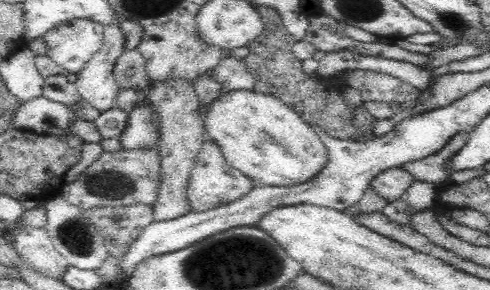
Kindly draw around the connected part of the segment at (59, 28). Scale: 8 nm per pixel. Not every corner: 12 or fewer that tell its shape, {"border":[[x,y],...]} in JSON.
{"border":[[77,18],[44,36],[49,59],[77,74],[101,48],[104,26]]}

